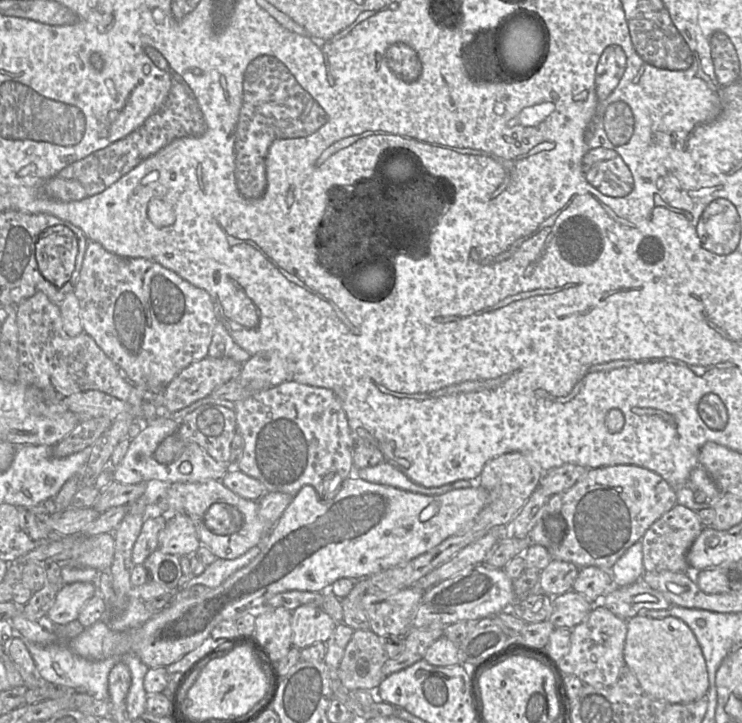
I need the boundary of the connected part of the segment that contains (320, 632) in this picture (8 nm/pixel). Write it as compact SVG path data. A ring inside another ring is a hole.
M302 605L292 611L292 646L302 650L315 643L326 643L337 623L322 609Z

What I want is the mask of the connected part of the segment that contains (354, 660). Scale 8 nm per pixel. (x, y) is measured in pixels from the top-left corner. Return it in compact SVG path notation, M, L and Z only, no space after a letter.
M370 629L355 630L344 651L338 668L338 676L349 691L378 688L384 679L382 667L388 659L389 657L381 643L381 637Z

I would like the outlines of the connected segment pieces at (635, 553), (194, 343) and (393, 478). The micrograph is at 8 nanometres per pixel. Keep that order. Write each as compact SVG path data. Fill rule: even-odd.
M638 541L628 548L612 566L610 571L618 587L628 586L641 580L645 572L642 542Z
M89 241L86 247L84 260L74 294L80 305L80 315L83 331L91 336L102 351L118 366L126 379L136 387L144 387L147 395L163 393L164 388L173 378L192 362L201 360L208 356L209 345L212 340L213 331L218 321L215 307L211 296L202 288L199 288L176 272L160 265L157 262L145 258L128 258L117 256L97 242Z
M383 461L375 466L360 470L354 470L354 473L356 477L368 482L426 495L440 495L456 489L470 488L476 482L476 480L458 480L438 487L425 487L412 481L400 469L388 461Z

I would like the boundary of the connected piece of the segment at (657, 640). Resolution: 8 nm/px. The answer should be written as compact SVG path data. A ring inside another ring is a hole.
M636 615L628 619L624 661L637 677L644 691L654 699L679 704L707 697L709 679L701 647L690 627L676 617L650 618Z

